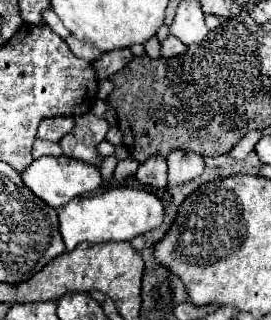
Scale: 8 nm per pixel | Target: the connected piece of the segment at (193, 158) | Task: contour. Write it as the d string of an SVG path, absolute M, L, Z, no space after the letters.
M173 151L167 157L167 165L169 165L169 187L177 187L177 185L185 185L193 179L197 179L203 169L203 157L197 153L185 153L185 151Z

